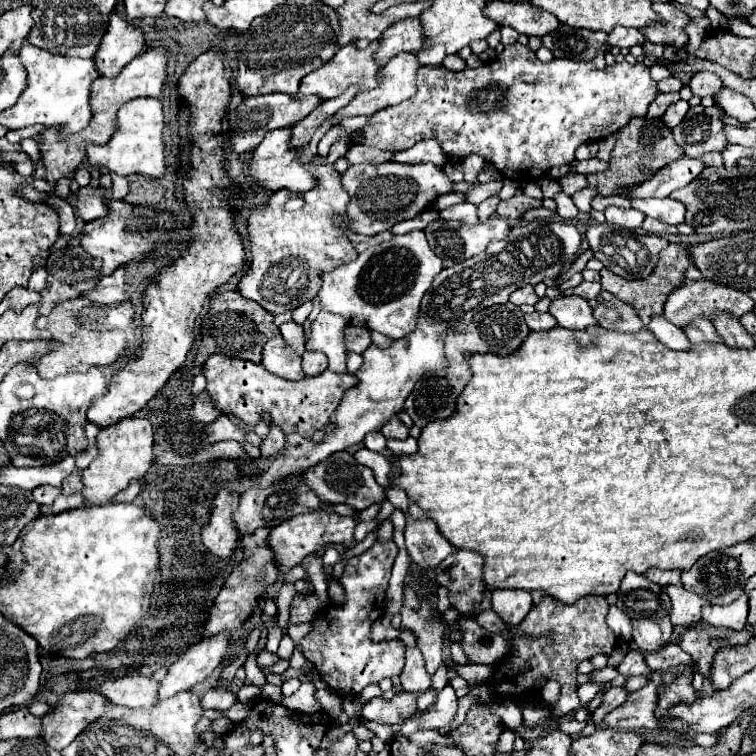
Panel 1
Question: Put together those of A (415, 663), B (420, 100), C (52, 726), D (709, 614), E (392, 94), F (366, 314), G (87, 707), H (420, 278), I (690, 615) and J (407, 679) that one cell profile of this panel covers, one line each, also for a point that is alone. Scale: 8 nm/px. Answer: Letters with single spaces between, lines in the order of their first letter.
A J
B
C G
D
E
F H
I

